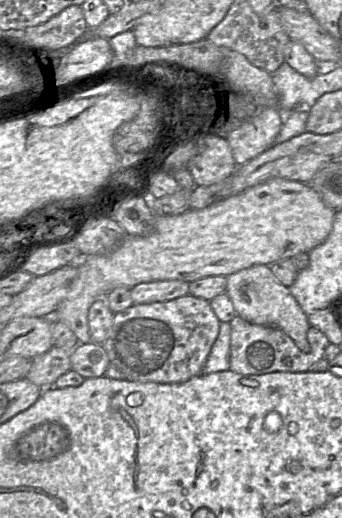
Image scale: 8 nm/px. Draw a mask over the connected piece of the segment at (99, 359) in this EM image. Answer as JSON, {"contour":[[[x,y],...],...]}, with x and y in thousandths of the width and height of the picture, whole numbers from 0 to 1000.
{"contour":[[[231,662],[205,685],[208,712],[246,732],[304,726],[322,703],[295,664]]]}

